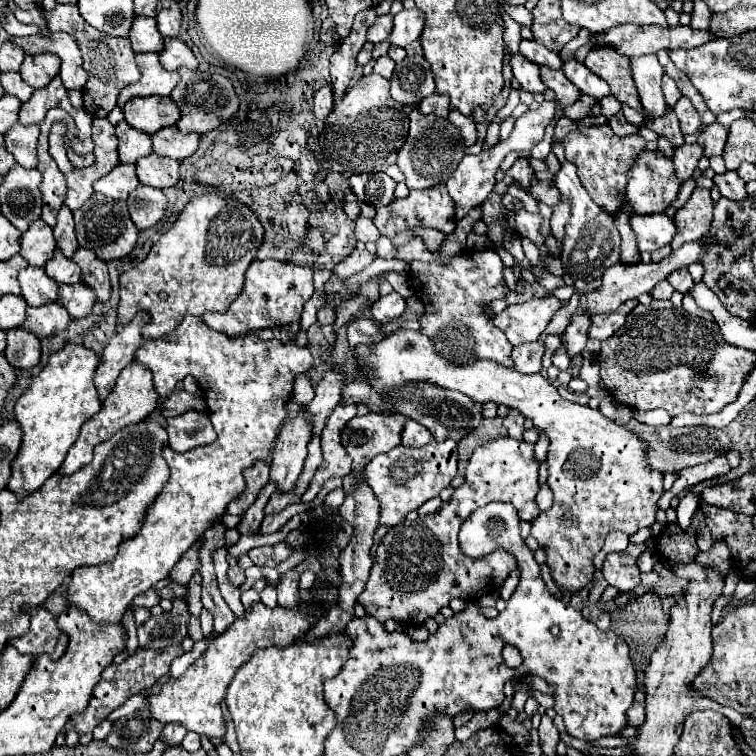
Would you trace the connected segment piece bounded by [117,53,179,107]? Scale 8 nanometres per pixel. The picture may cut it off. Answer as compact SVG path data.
M137 53L135 61L141 71L141 79L119 91L119 101L117 101L119 107L123 107L131 97L143 97L143 95L165 97L171 93L171 89L179 81L177 71L165 71L159 65L157 53Z

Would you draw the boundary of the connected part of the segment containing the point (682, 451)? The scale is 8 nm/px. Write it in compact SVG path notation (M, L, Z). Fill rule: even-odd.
M607 395L603 401L601 401L601 407L599 411L609 417L611 421L615 421L617 425L623 425L627 429L631 429L633 433L641 435L649 449L647 449L647 457L649 457L649 465L653 469L659 469L661 473L667 473L667 471L681 471L685 467L693 467L693 465L701 465L701 463L707 463L711 459L715 459L717 455L727 455L727 451L733 449L731 445L731 437L721 431L721 429L715 429L715 427L705 427L705 425L691 425L691 427L683 427L683 429L671 429L669 425L663 425L663 427L647 427L643 423L639 423L631 409L629 407L623 407L619 405L611 395Z

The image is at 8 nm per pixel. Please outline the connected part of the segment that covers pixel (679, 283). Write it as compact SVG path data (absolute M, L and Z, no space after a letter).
M677 269L675 273L671 273L669 277L667 277L667 281L673 285L673 289L675 291L679 291L679 293L689 293L691 291L691 287L693 287L693 277L691 277L691 273L687 271L687 269Z

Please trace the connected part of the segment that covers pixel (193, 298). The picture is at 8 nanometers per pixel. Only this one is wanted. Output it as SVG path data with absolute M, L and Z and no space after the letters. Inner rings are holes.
M217 193L195 197L185 205L171 229L163 233L163 237L159 237L159 241L151 247L149 255L121 275L121 301L117 307L117 323L125 325L139 311L147 311L151 321L143 327L143 339L159 339L165 333L171 333L185 313L203 315L205 311L227 311L227 307L239 297L243 289L243 275L249 263L255 261L261 241L263 229L251 209L243 207L231 197L221 197Z

